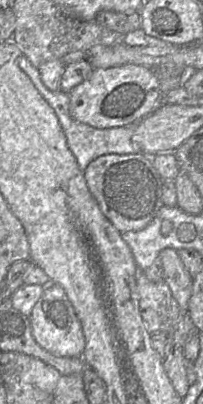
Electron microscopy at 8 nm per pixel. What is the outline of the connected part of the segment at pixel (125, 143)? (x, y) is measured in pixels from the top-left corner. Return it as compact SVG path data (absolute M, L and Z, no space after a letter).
M22 54L21 56L19 56L17 64L28 75L38 92L54 110L62 127L62 130L66 136L67 145L70 151L75 156L79 169L81 171L85 171L86 167L92 161L104 155L126 155L140 152L138 146L136 146L132 142L132 136L135 132L137 123L128 126L107 129L98 129L90 125L81 123L75 120L70 114L70 98L68 93L62 91L54 92L49 90L42 82L38 69L34 67L31 62L29 62L25 55Z

